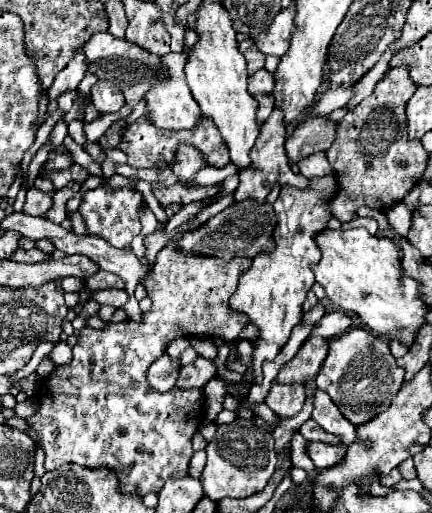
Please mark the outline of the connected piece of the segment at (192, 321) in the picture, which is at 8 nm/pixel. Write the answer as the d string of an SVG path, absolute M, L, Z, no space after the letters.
M178 233L168 245L158 253L152 273L142 281L148 297L152 299L152 307L142 313L140 321L122 321L112 323L102 331L82 327L78 333L78 343L74 345L74 357L68 365L56 367L44 381L38 391L38 409L32 417L26 419L28 427L38 433L38 443L44 451L44 467L46 471L58 469L62 463L76 463L82 467L110 467L116 471L120 479L122 493L158 493L164 487L164 481L170 477L186 477L188 463L194 455L192 435L198 431L204 421L204 391L202 389L186 389L186 391L170 391L158 393L146 381L146 371L152 361L160 359L170 341L176 337L222 337L226 343L232 343L246 325L246 317L242 313L234 313L228 307L228 299L236 291L238 277L250 269L252 261L246 257L236 257L232 261L198 257L198 255L182 255L176 247L176 241L184 233Z

